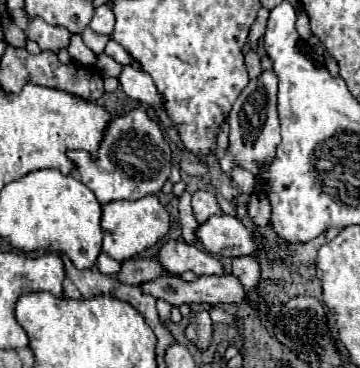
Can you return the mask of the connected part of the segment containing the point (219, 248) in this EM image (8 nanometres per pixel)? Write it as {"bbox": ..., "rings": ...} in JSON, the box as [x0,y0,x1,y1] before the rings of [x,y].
{"bbox":[196,216,258,256],"rings":[[[212,216],[196,230],[198,240],[210,254],[216,256],[256,256],[258,246],[252,232],[236,216]]]}

